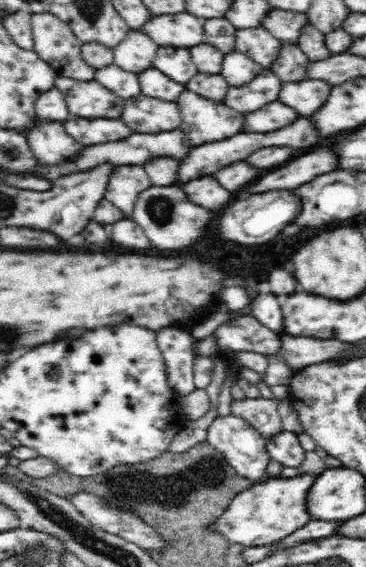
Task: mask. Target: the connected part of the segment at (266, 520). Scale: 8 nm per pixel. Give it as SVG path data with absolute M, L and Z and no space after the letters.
M303 473L289 478L268 477L265 481L254 483L231 499L220 519L212 523L213 531L224 535L228 543L238 543L244 547L268 545L288 538L313 520L306 510L306 493L318 476Z

